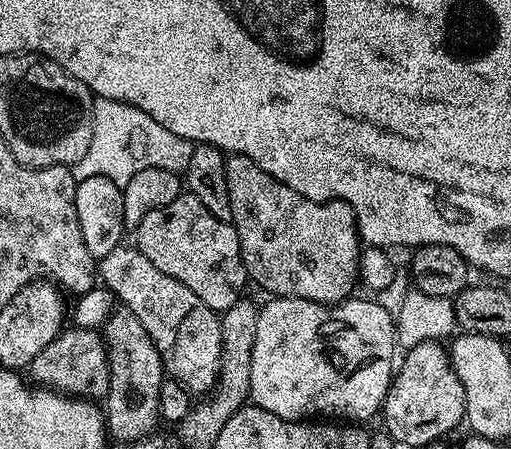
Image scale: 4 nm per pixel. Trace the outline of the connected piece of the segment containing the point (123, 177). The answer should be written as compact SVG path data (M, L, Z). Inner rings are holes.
M95 98L92 145L88 145L88 153L84 153L84 157L79 163L73 164L72 170L75 180L84 177L108 177L119 185L125 185L128 181L132 181L132 177L136 177L136 173L153 167L185 173L188 169L188 161L192 161L194 149L195 144L191 143L190 140L176 137L176 133L168 133L168 129L164 129L164 125L152 121L152 117L148 117L148 113L120 101Z

